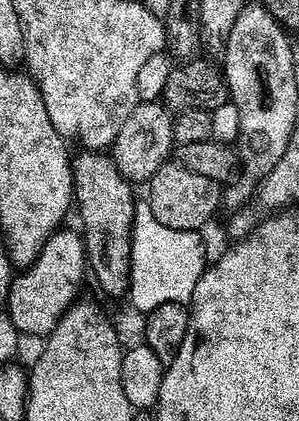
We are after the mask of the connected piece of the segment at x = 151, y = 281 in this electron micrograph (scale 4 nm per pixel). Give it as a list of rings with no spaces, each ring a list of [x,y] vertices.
[[[146,202],[136,205],[136,217],[132,219],[132,253],[130,254],[130,282],[126,293],[132,299],[134,307],[140,314],[147,314],[166,302],[187,305],[194,294],[194,286],[198,286],[198,278],[206,267],[204,260],[204,240],[199,231],[170,230],[170,226],[162,226],[158,218],[154,218],[154,210]]]

